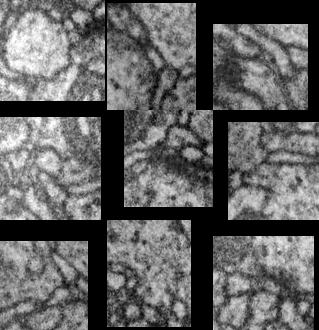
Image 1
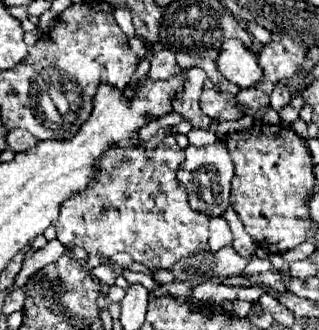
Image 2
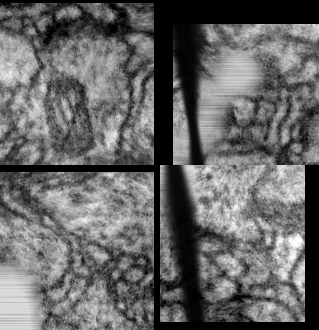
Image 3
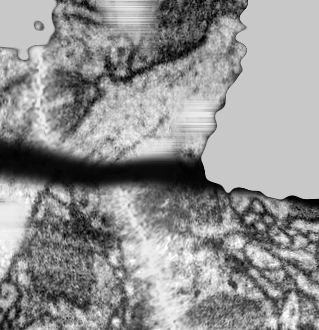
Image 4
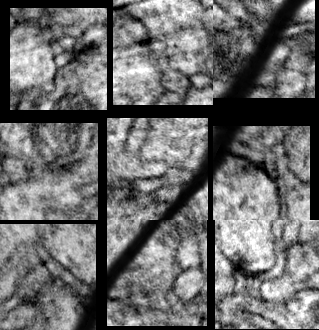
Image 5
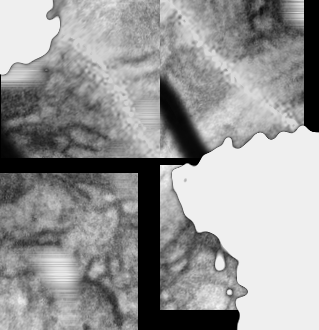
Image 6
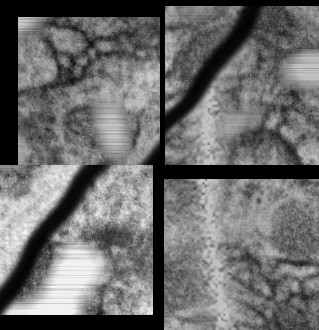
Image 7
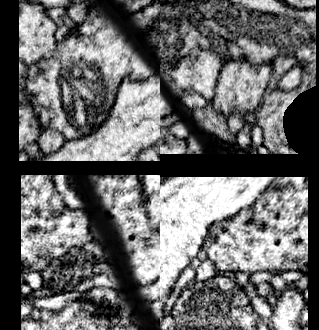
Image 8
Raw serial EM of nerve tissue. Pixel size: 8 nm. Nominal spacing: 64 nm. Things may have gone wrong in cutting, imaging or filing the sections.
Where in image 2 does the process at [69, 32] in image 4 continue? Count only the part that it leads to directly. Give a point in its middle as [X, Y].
[85, 50]

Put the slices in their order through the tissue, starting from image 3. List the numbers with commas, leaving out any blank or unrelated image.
3, 1, 5, 2, 8, 6, 7, 4

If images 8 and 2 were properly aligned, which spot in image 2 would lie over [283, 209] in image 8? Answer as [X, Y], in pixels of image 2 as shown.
[120, 197]

